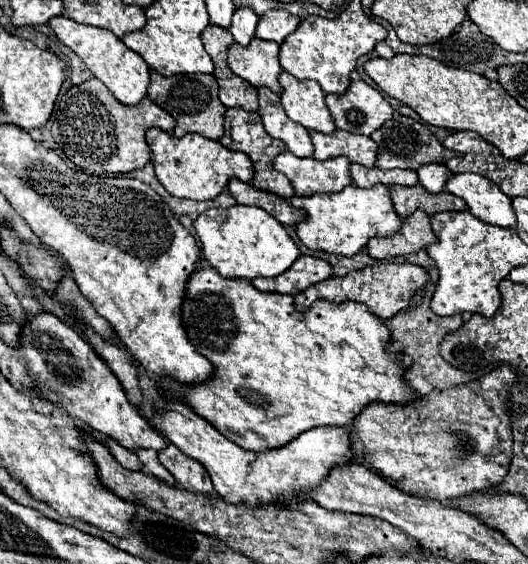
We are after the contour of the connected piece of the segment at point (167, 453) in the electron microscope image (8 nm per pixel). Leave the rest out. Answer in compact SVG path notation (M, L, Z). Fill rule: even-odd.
M168 444L166 450L158 454L162 466L176 478L178 486L188 492L200 492L200 494L212 494L212 480L206 472L206 468L196 462L194 458L188 458L182 454L176 446Z

